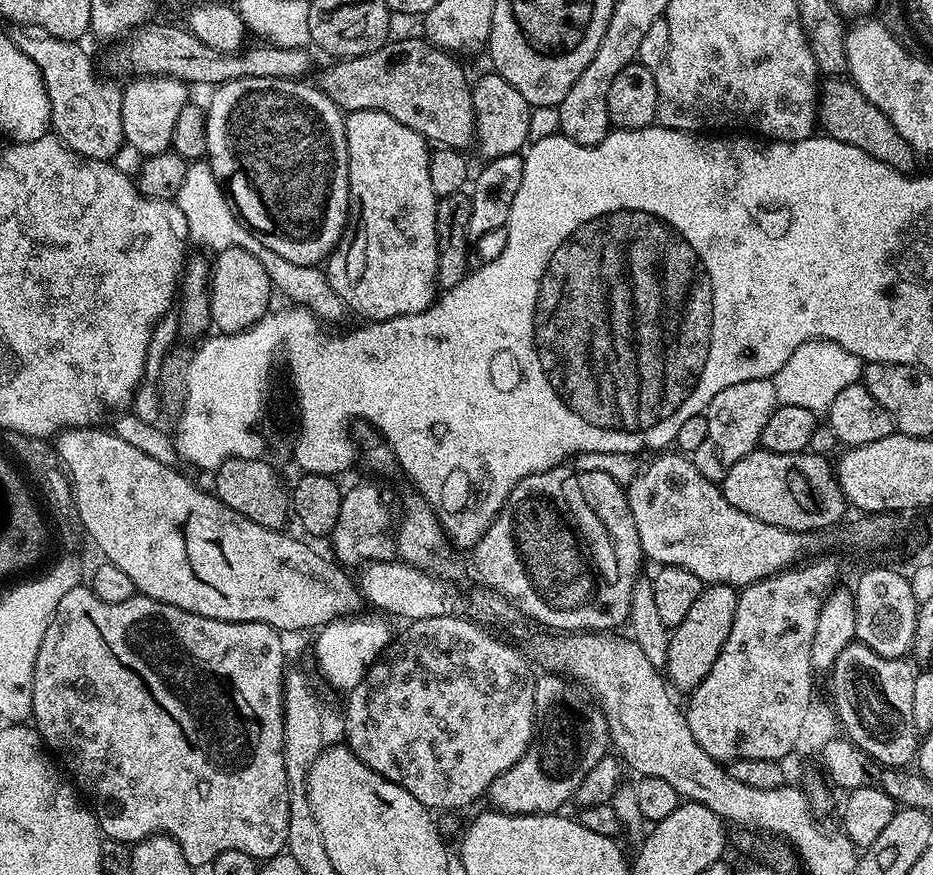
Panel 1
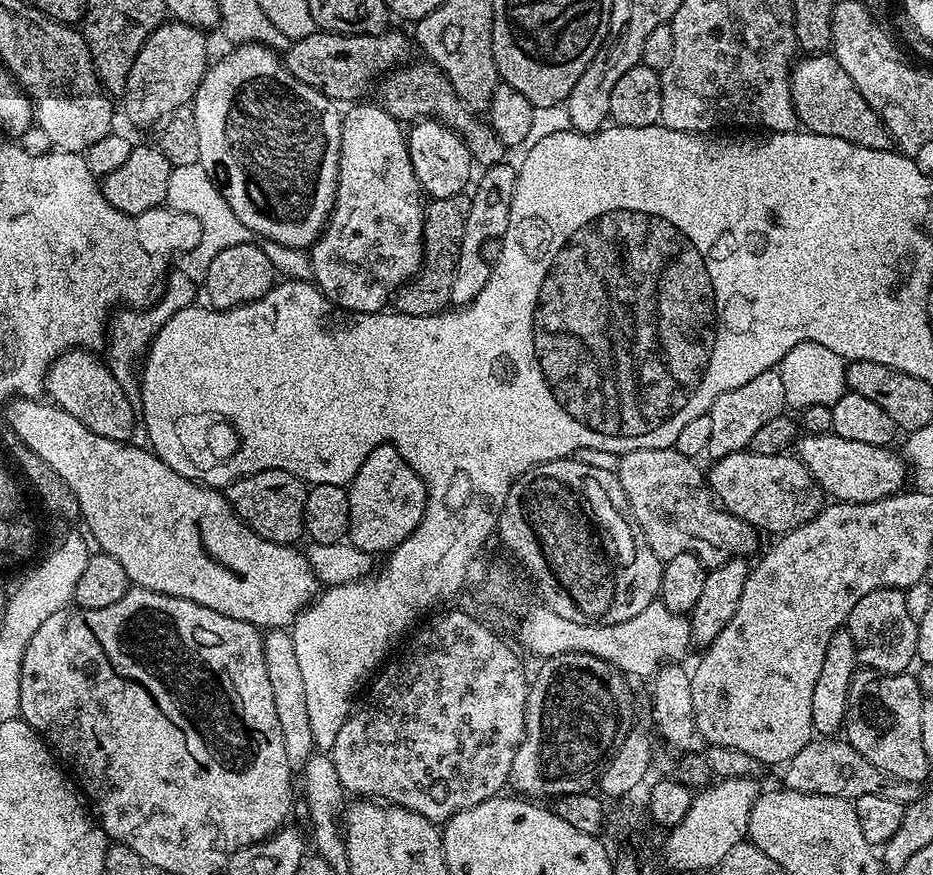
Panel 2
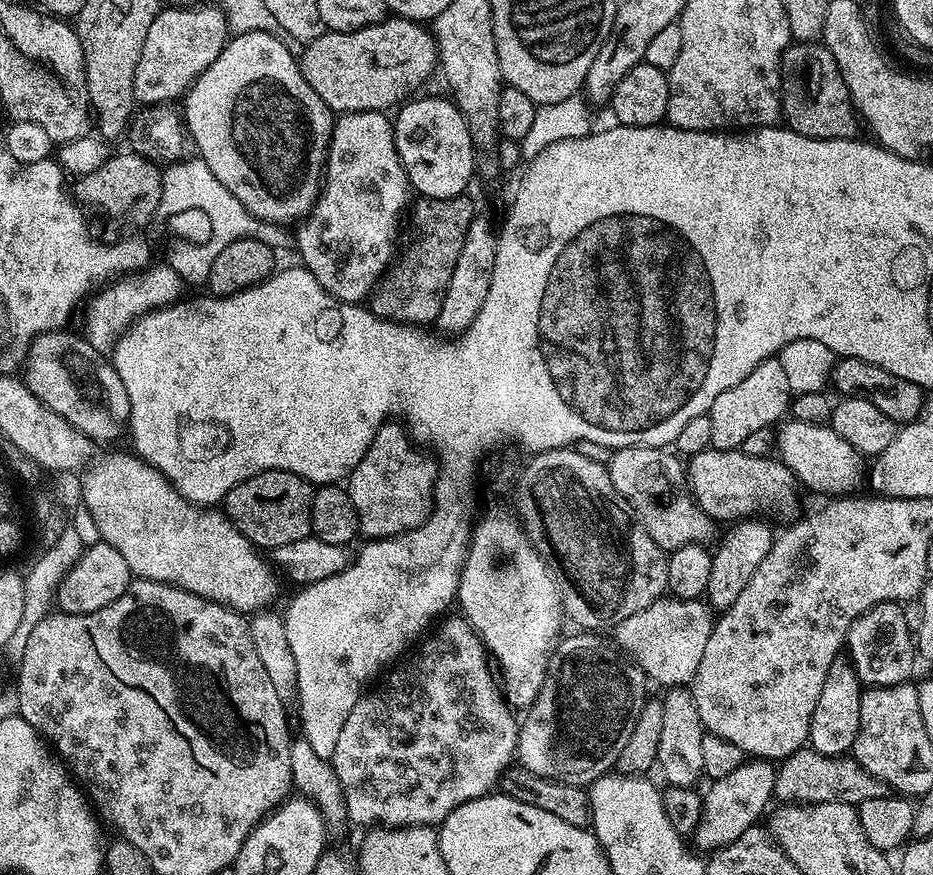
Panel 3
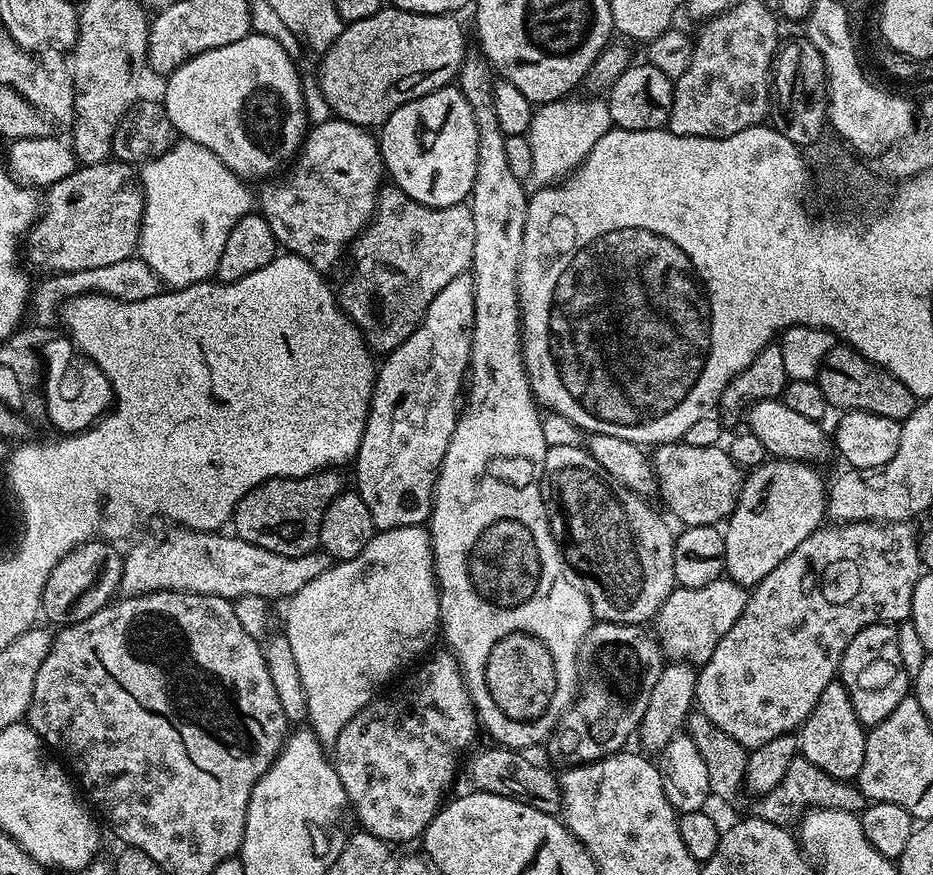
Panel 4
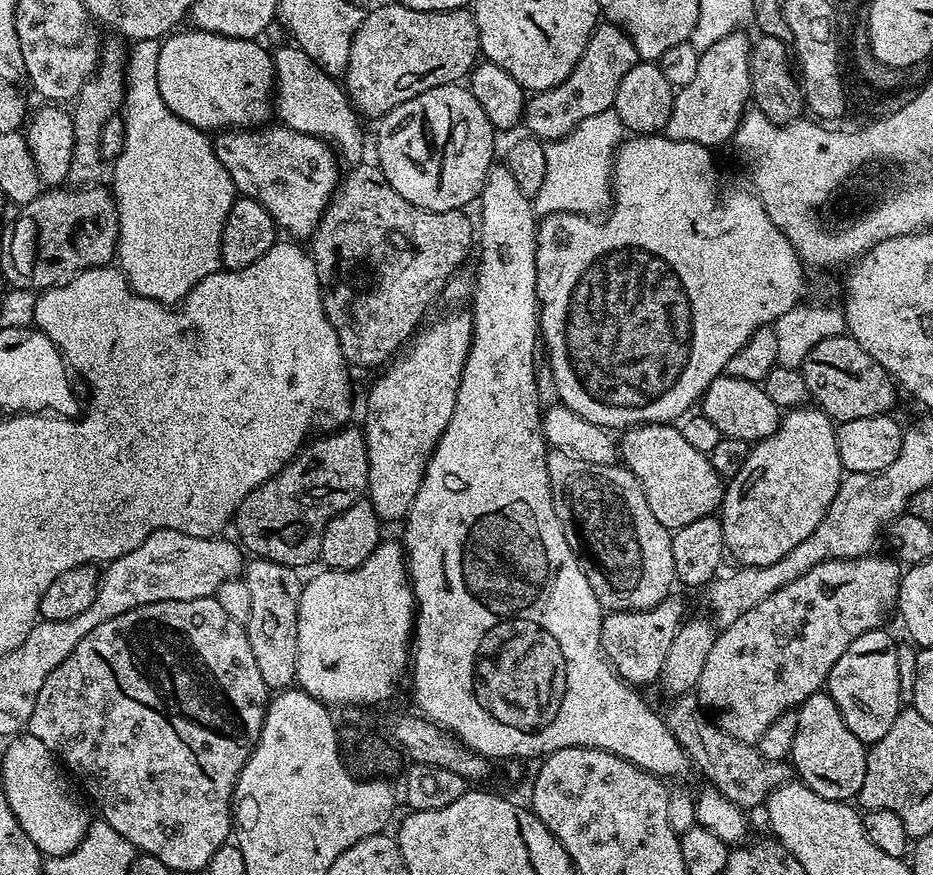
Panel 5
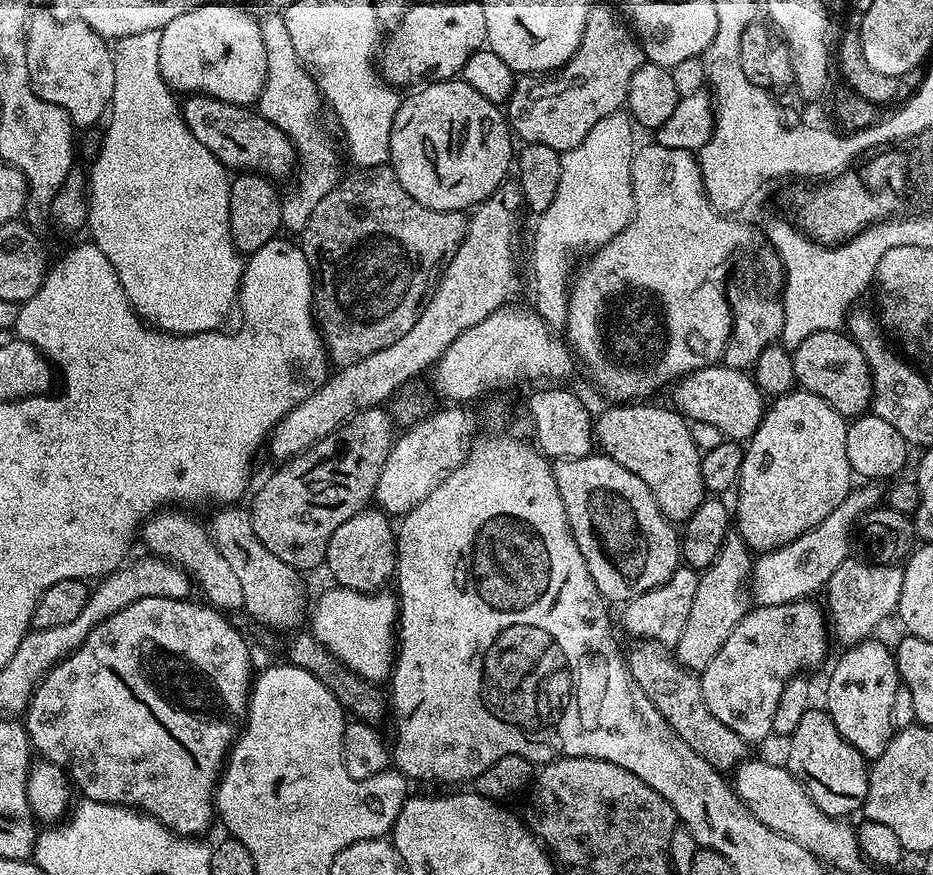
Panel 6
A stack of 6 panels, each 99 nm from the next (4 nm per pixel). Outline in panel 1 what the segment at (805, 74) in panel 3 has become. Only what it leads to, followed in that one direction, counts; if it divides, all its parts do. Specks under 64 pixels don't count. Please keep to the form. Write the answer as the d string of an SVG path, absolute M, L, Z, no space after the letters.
M827 77L819 87L817 103L818 122L825 135L846 145L863 150L872 158L886 163L905 174L915 168L916 153L895 129L890 118L865 98L852 81L843 77Z

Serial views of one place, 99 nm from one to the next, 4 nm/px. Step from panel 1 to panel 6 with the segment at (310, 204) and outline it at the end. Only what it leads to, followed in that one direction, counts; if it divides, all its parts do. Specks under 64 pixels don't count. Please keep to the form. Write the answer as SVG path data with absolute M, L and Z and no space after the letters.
M205 2L174 18L160 33L158 70L173 93L213 96L245 106L257 103L266 85L266 53L256 16L236 4Z

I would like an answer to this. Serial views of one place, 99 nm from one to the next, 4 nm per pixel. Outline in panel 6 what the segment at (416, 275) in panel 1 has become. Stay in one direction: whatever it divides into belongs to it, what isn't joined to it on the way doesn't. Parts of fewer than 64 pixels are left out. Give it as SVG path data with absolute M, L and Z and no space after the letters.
M188 94L182 100L182 115L190 134L206 146L209 157L233 173L258 172L280 182L296 168L296 151L290 137L260 116L255 107L222 102L213 96Z

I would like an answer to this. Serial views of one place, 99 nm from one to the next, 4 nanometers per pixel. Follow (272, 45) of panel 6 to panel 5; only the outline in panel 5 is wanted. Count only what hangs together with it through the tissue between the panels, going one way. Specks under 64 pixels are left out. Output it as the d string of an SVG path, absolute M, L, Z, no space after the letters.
M295 44L279 45L273 51L273 64L277 84L276 110L284 126L332 141L340 147L341 159L348 162L347 165L361 163L365 159L364 134L357 109L341 83Z

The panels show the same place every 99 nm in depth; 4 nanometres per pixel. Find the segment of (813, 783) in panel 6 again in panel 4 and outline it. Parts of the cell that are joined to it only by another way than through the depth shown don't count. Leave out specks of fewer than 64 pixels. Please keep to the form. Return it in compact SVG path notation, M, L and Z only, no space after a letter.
M834 682L822 690L818 702L814 702L814 710L810 710L798 729L798 739L799 755L834 779L852 782L859 777L866 754L866 728L860 723L858 714L854 714L854 706L844 684Z

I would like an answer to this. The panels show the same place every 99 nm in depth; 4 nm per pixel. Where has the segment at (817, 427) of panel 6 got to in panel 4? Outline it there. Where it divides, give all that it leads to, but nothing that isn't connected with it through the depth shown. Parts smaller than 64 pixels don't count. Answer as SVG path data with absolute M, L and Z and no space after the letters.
M769 458L744 476L744 484L736 499L734 510L723 525L724 570L727 579L741 584L745 590L756 587L790 550L795 550L801 542L806 542L810 534L821 527L826 520L826 479L817 465L803 460L777 460Z

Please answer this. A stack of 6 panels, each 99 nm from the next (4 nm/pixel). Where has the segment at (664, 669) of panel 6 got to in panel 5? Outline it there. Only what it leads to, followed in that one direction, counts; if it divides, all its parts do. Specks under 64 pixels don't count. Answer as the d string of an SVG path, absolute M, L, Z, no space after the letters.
M695 695L677 696L671 702L673 704L666 711L668 729L684 747L684 753L688 755L694 768L708 779L705 781L730 802L745 810L756 808L759 804L761 807L768 799L770 786L779 785L789 779L790 768L787 763L770 762L756 744L744 744L726 734L726 730L716 725L715 719Z

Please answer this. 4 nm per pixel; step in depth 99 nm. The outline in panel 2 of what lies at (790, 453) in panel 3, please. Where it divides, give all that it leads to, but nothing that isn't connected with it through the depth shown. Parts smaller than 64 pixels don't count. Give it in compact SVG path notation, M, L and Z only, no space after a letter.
M835 434L801 435L794 448L795 455L806 466L809 474L816 479L821 493L833 501L849 504L865 504L866 502L882 500L887 496L896 495L905 487L904 479L907 481L910 476L909 465L899 451L896 453L891 452L892 450L888 446L879 448L878 446L870 446L866 442L850 442L850 438L842 438Z

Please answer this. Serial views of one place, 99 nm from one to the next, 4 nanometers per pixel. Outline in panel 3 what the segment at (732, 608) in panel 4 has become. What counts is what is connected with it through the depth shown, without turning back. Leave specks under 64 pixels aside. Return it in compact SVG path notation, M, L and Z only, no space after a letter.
M661 598L646 606L646 610L638 610L638 614L630 614L630 618L617 624L614 638L619 647L639 664L649 681L657 680L667 686L688 686L696 677L702 654L706 654L706 642L710 642L714 623L712 614L713 609L703 599Z

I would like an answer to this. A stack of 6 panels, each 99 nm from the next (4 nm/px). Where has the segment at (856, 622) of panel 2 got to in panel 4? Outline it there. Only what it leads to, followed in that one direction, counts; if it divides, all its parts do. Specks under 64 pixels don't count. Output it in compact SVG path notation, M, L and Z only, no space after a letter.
M881 622L854 634L840 659L838 680L846 686L854 714L858 714L861 724L871 726L884 721L886 714L890 714L890 710L910 692L910 677L903 668L897 629L891 623Z

